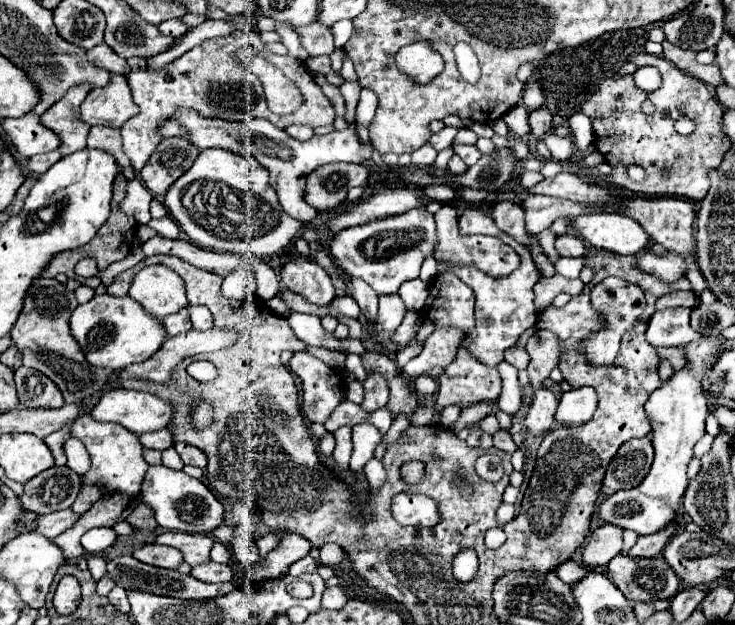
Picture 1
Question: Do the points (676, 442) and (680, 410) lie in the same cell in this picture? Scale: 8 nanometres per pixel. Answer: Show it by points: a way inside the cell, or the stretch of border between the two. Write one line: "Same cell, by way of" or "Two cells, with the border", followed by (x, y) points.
Same cell, by way of (678, 426)

